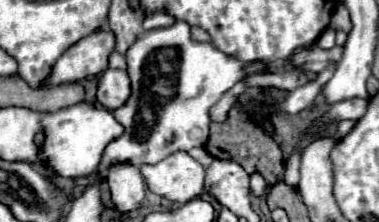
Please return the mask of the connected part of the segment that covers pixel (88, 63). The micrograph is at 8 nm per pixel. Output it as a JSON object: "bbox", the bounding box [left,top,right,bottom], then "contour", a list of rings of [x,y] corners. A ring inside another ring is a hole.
{"bbox":[44,29,114,87],"contour":[[[104,29],[84,37],[72,45],[52,67],[44,79],[44,87],[56,87],[62,83],[74,83],[90,75],[100,75],[108,69],[108,55],[114,51],[114,35]]]}

